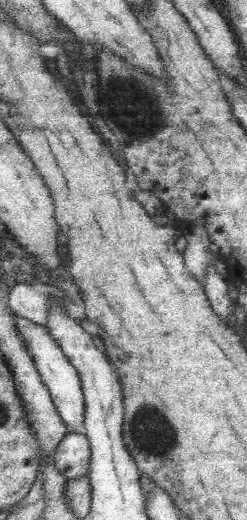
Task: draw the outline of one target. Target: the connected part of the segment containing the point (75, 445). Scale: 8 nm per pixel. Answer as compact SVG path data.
M75 432L65 434L54 456L56 468L68 479L81 479L90 475L92 445L86 435Z

